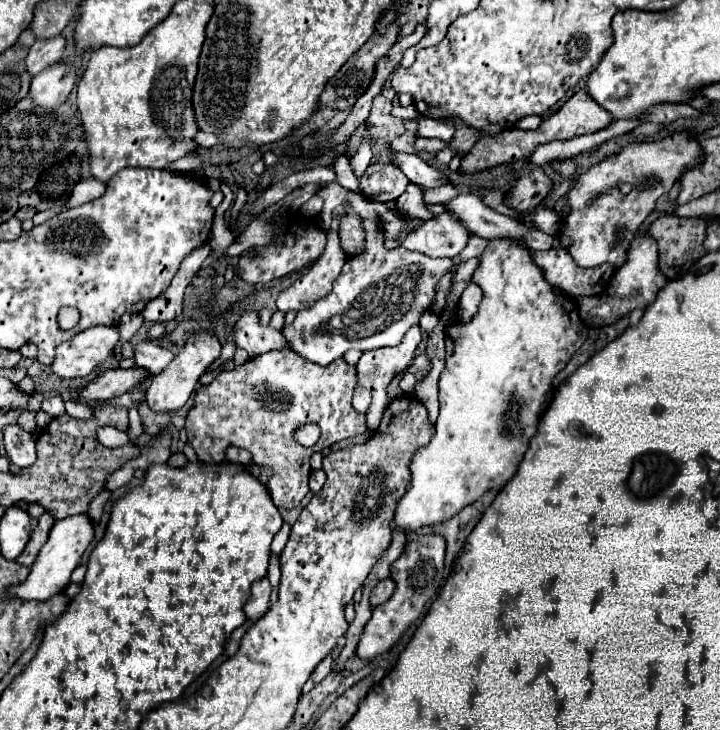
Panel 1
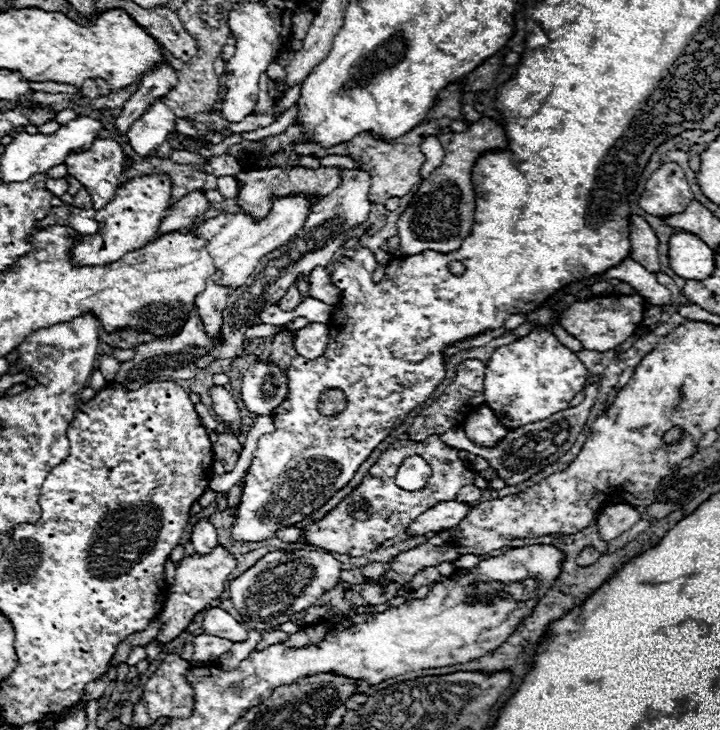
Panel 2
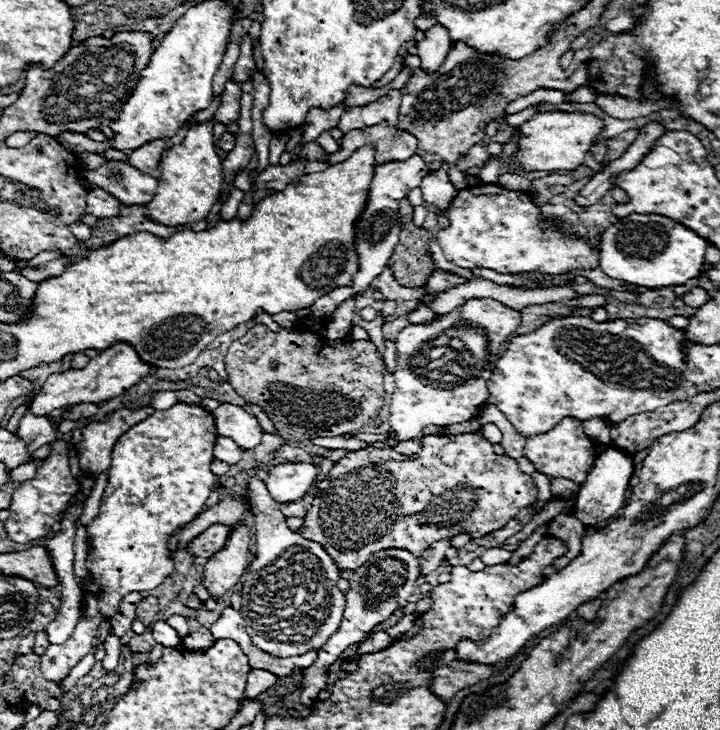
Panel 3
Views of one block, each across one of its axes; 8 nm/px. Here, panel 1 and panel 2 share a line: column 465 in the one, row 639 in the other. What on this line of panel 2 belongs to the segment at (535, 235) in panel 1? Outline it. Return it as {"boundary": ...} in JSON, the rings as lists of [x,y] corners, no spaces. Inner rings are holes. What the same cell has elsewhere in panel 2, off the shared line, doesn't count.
{"boundary":[[[200,634],[194,636],[194,656],[190,660],[192,666],[196,664],[214,664],[222,654],[226,654],[232,648],[232,642],[222,640],[218,636],[208,636],[208,634]]]}

